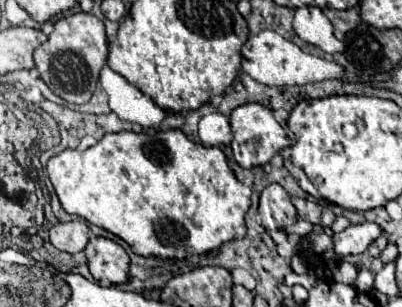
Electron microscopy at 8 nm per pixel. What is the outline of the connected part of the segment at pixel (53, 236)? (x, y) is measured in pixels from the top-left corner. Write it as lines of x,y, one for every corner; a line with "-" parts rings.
84,221
58,223
50,229
50,243
66,253
78,253
86,247
90,239
90,229

